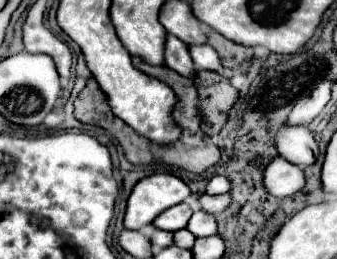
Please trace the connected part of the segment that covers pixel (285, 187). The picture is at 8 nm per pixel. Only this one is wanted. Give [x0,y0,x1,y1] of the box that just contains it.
[263,156,305,198]

